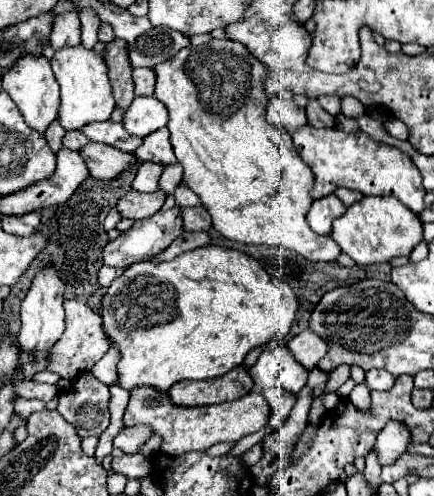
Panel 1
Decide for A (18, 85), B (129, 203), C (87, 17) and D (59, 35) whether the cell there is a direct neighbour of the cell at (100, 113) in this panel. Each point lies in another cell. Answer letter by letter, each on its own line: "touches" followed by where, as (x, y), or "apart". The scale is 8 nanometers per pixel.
A: touches (59, 88)
B: apart
C: touches (85, 47)
D: touches (67, 46)

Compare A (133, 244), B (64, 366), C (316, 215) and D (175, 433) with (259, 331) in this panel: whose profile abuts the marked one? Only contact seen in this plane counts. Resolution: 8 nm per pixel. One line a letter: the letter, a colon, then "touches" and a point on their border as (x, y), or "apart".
A: touches (137, 261)
B: touches (103, 329)
C: apart
D: touches (151, 388)

